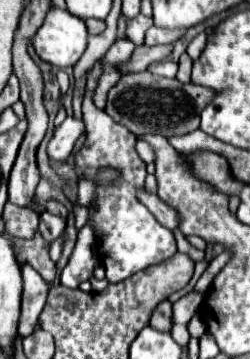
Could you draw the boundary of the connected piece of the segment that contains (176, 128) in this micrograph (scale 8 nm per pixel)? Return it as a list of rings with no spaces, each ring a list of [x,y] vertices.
[[[150,71],[122,75],[120,81],[108,91],[106,113],[120,125],[128,127],[136,137],[144,133],[160,133],[164,137],[192,133],[200,125],[200,111],[212,99],[212,91],[202,85],[180,85],[178,91],[160,91],[162,101],[154,101],[154,81]]]

